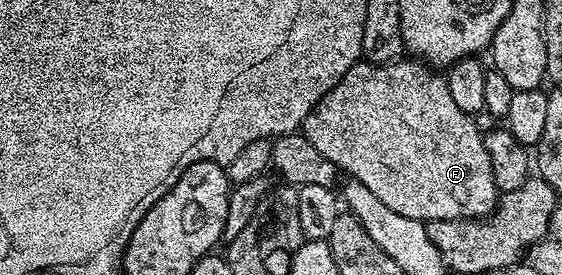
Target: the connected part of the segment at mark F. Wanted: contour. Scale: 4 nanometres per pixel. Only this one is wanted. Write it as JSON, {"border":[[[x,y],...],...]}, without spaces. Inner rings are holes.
{"border":[[[360,59],[349,67],[345,75],[341,76],[340,82],[317,102],[315,109],[302,124],[301,132],[309,139],[309,143],[313,143],[313,147],[317,147],[317,151],[321,151],[321,155],[325,155],[325,159],[333,162],[336,170],[343,172],[344,169],[348,178],[369,187],[369,191],[373,191],[373,195],[377,195],[377,199],[381,199],[381,203],[385,203],[389,211],[397,211],[397,215],[405,215],[409,219],[417,219],[424,223],[441,219],[488,216],[495,211],[497,190],[493,183],[493,167],[489,167],[489,155],[485,151],[483,142],[484,130],[479,129],[478,123],[475,122],[478,120],[472,114],[461,111],[461,107],[457,107],[456,101],[449,96],[446,76],[439,74],[438,77],[435,73],[438,72],[432,66],[418,59],[388,61],[386,65],[373,65],[366,59]]]}

